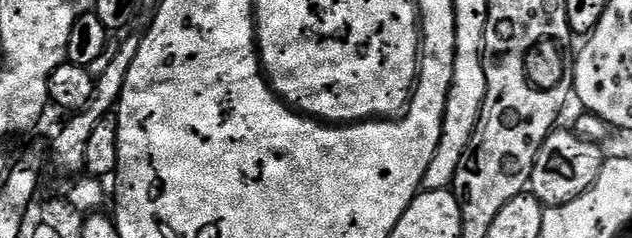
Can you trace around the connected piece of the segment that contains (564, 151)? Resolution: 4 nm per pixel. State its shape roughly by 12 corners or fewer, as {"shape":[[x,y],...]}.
{"shape":[[576,130],[543,141],[528,190],[545,207],[587,193],[607,158]]}

